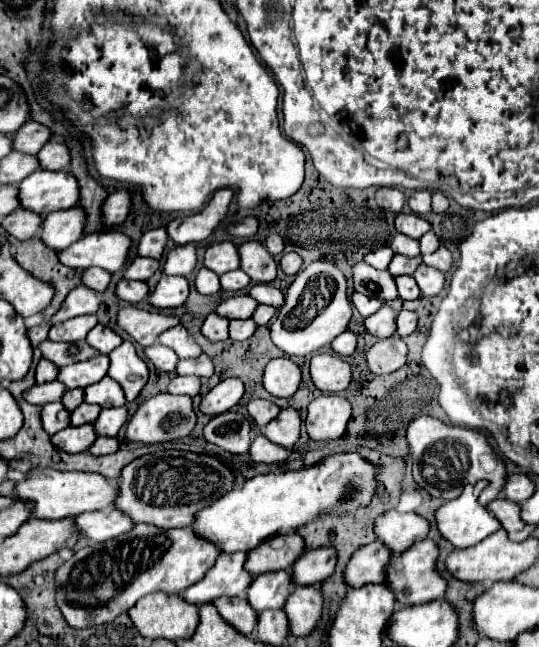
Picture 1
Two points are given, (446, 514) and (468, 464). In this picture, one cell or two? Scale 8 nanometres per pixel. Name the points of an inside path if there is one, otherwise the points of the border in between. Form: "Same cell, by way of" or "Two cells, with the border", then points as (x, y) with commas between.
Two cells, with the border (444, 502), (449, 502), (459, 497), (465, 485), (474, 485), (480, 480), (487, 480), (489, 484), (478, 498), (479, 503), (482, 506), (486, 506)

